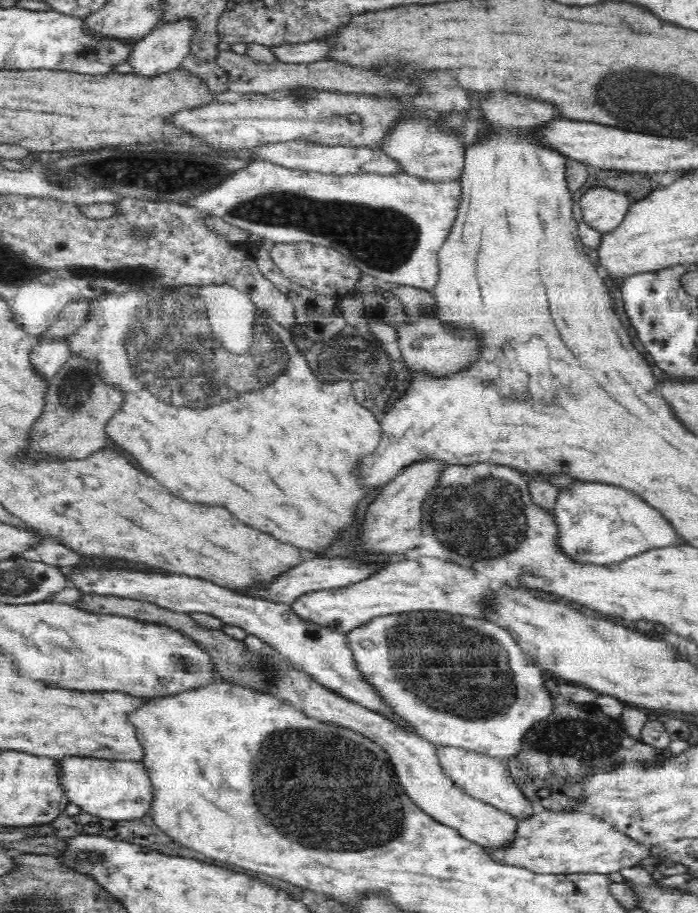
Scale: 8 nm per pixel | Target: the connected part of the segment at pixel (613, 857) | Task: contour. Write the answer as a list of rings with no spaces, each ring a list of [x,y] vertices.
[[[546,810],[524,820],[518,819],[515,829],[508,842],[497,847],[482,846],[483,852],[498,864],[516,866],[534,874],[606,876],[652,858],[651,849],[634,846],[616,828],[586,814]]]

